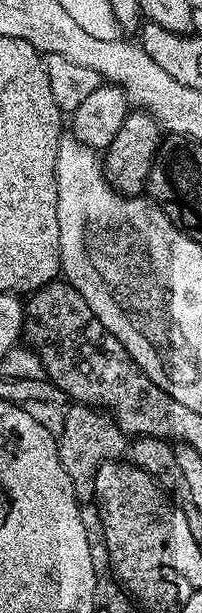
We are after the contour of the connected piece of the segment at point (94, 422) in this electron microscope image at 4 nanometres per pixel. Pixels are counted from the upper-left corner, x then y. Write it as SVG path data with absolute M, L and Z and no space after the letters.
M71 404L63 415L63 431L57 435L59 459L73 480L73 492L80 504L95 502L95 477L97 468L103 462L114 462L124 457L129 445L128 435L124 434L115 419L94 406Z

